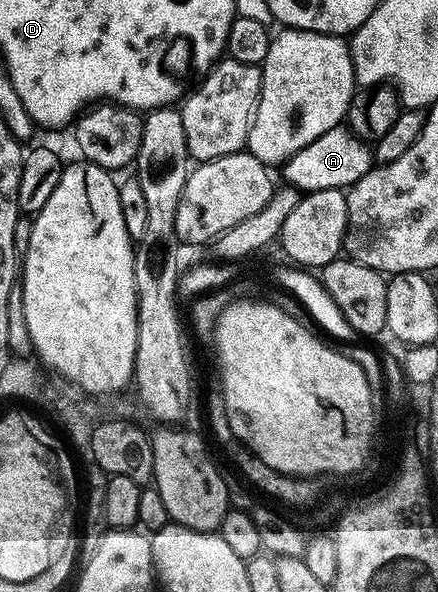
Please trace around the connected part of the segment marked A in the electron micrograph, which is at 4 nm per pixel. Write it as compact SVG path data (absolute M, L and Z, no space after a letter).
M339 125L318 136L314 144L306 144L306 148L294 152L294 156L290 156L287 162L283 163L283 181L296 190L310 194L319 190L344 190L362 180L362 176L366 176L366 172L370 172L373 165L373 147L348 128Z

